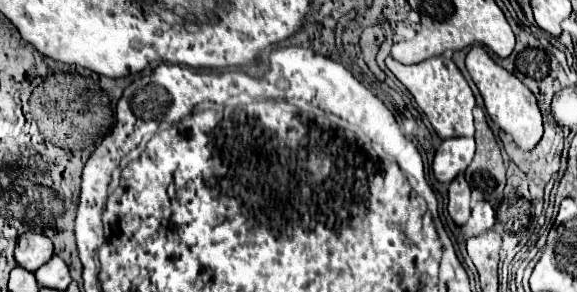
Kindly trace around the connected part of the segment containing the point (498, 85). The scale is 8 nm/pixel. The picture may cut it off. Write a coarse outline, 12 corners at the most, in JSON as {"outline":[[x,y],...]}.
{"outline":[[482,47],[466,55],[492,121],[522,151],[542,139],[534,93]]}

